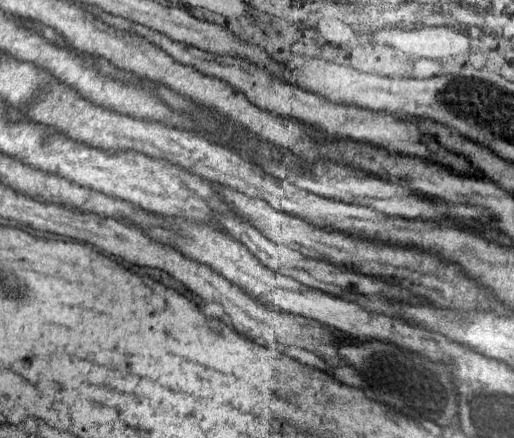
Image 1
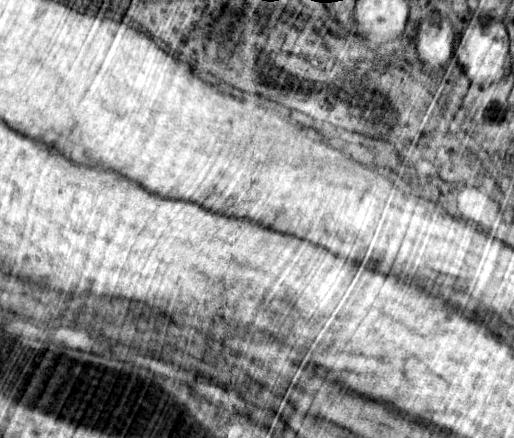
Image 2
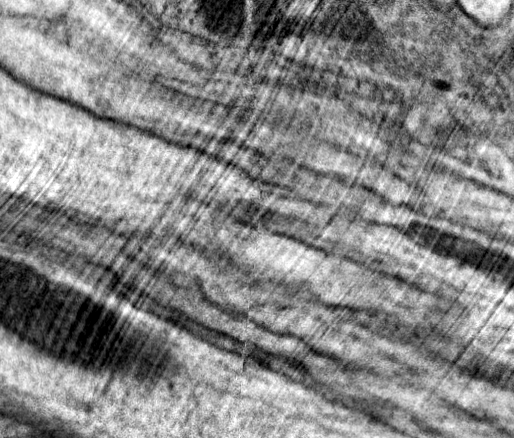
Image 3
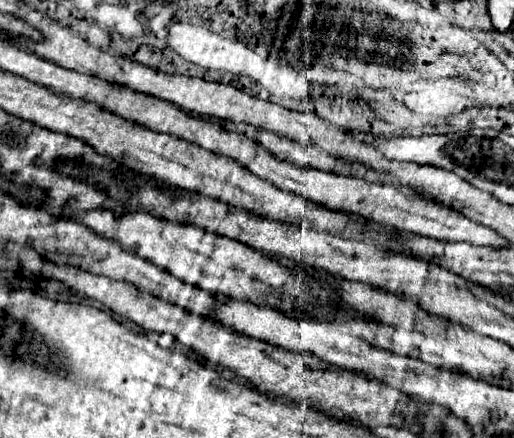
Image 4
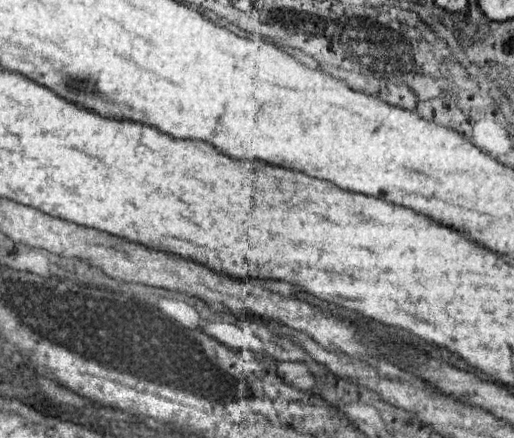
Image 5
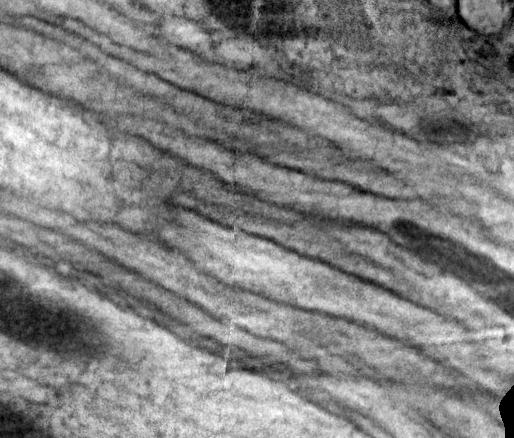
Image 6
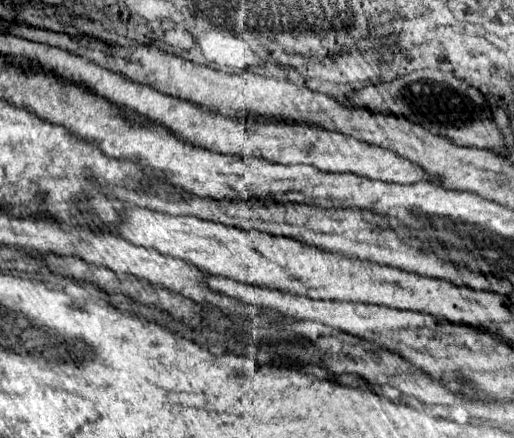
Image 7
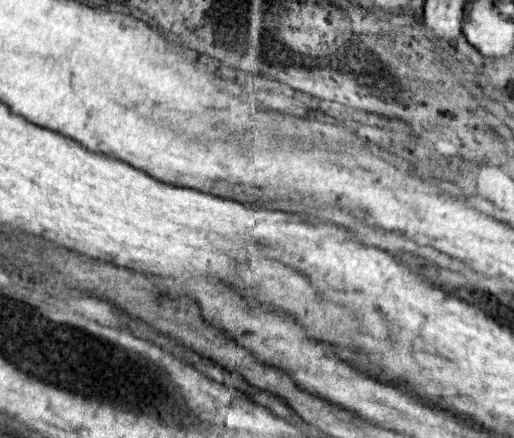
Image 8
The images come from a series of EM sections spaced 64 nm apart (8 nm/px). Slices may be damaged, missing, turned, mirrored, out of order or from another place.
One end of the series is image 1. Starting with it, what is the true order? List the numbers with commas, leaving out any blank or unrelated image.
1, 4, 7, 6, 3, 8, 2, 5

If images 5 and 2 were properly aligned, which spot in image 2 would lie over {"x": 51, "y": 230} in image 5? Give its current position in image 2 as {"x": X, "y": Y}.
{"x": 41, "y": 301}

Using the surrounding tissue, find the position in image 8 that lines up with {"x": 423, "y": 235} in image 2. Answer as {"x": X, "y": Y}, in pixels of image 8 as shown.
{"x": 432, "y": 215}

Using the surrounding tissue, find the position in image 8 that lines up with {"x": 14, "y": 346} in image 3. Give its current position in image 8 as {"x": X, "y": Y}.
{"x": 8, "y": 374}

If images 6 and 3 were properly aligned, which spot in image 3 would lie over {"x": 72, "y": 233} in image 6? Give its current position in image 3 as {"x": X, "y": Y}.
{"x": 86, "y": 229}

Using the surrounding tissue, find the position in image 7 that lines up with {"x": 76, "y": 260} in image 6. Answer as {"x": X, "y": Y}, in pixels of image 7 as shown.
{"x": 86, "y": 280}

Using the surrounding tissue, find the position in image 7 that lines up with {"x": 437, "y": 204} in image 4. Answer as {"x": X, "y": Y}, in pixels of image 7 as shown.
{"x": 395, "y": 151}

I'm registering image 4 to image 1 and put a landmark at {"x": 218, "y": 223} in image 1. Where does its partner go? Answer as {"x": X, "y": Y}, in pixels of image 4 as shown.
{"x": 231, "y": 280}

